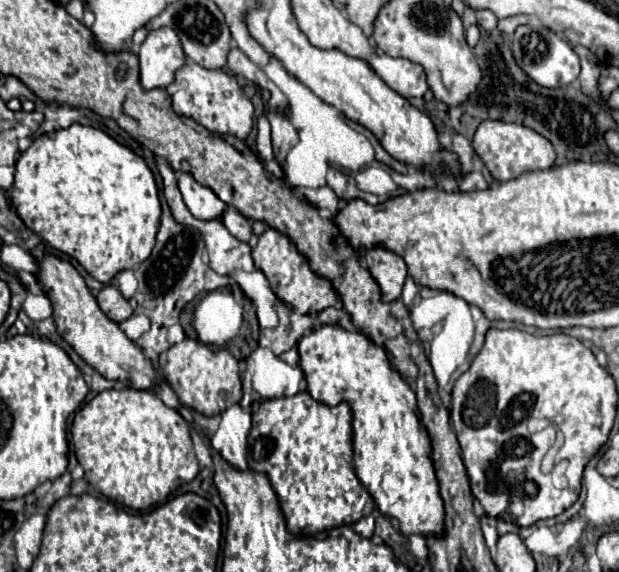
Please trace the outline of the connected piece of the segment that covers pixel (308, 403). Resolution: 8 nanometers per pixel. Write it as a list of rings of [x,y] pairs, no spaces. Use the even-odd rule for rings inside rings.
[[[300,392],[300,394],[290,396],[290,398],[272,398],[272,400],[260,402],[260,408],[252,414],[252,430],[248,434],[248,466],[250,466],[250,470],[262,472],[262,474],[268,476],[274,492],[278,494],[280,508],[282,508],[284,518],[286,518],[286,526],[292,534],[300,534],[300,532],[316,534],[316,532],[336,528],[336,526],[344,526],[344,524],[350,526],[350,524],[358,522],[360,518],[368,516],[376,506],[372,496],[368,494],[368,490],[360,484],[360,480],[354,474],[354,464],[352,464],[352,412],[350,412],[350,406],[346,402],[340,402],[338,406],[326,406],[326,404],[320,404],[320,402],[312,400],[312,396],[308,392]]]

